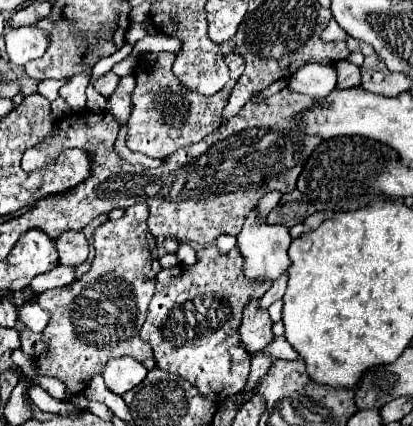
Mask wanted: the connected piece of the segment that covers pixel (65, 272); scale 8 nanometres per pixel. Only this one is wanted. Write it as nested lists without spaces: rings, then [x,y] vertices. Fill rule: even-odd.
[[[58,265],[58,267],[54,267],[52,271],[38,275],[32,283],[26,285],[26,289],[30,289],[30,293],[32,293],[34,297],[38,297],[40,293],[44,293],[44,291],[48,291],[48,289],[70,285],[70,283],[74,281],[74,271],[76,271],[74,267]]]

